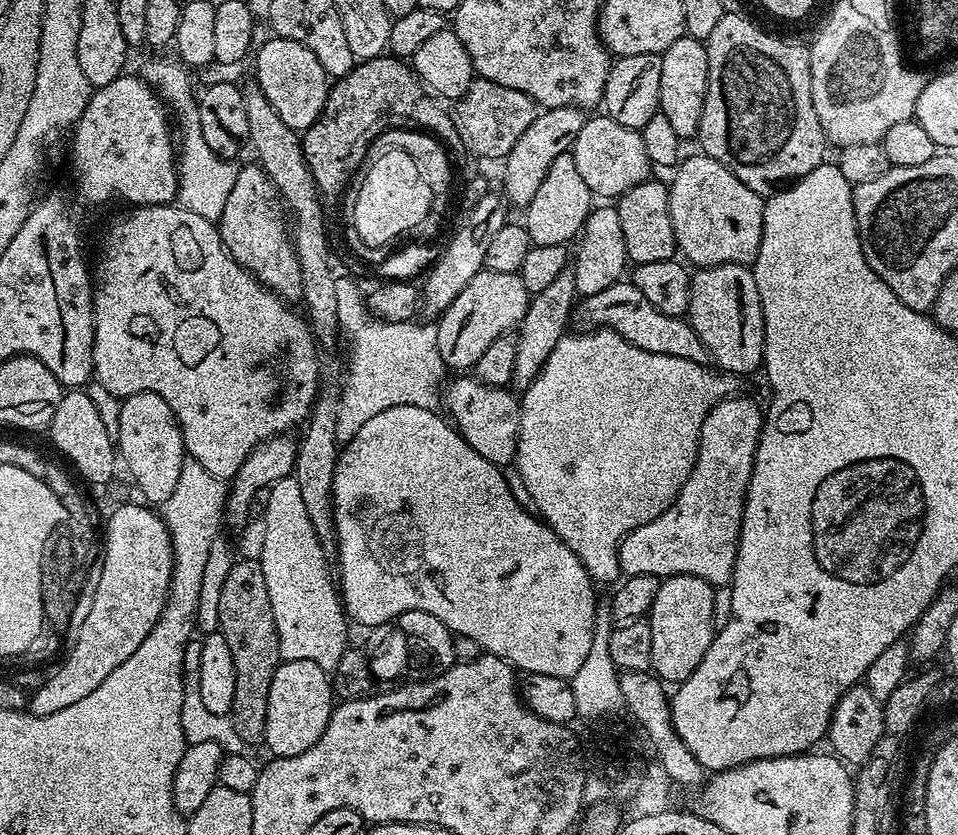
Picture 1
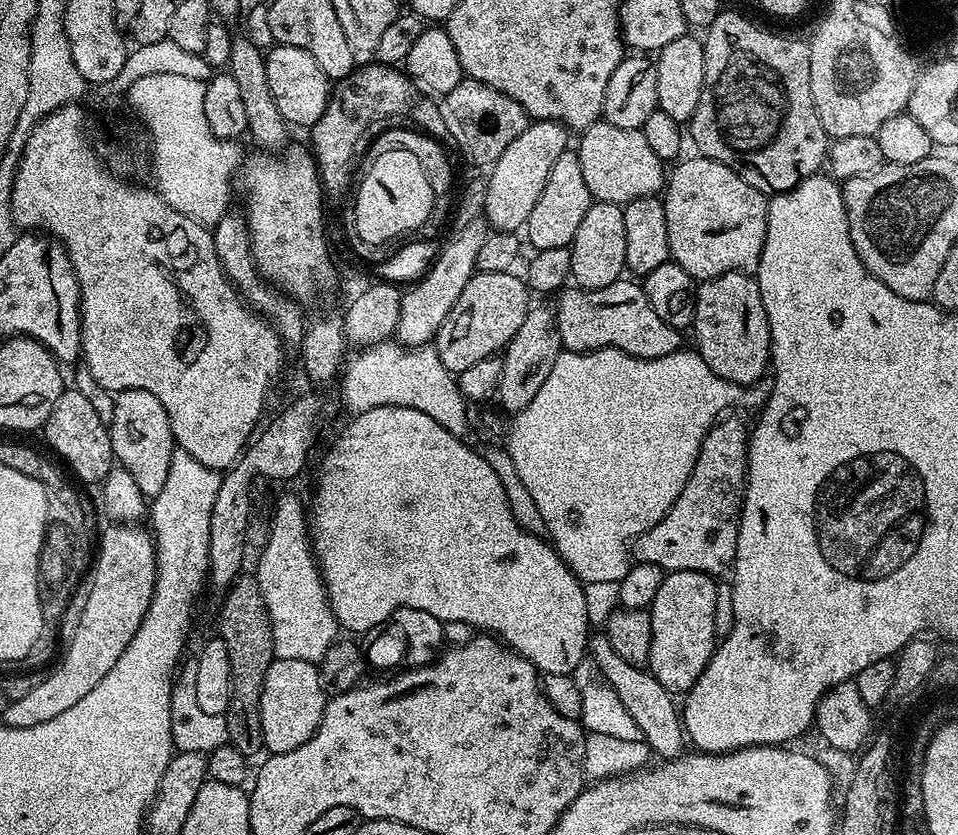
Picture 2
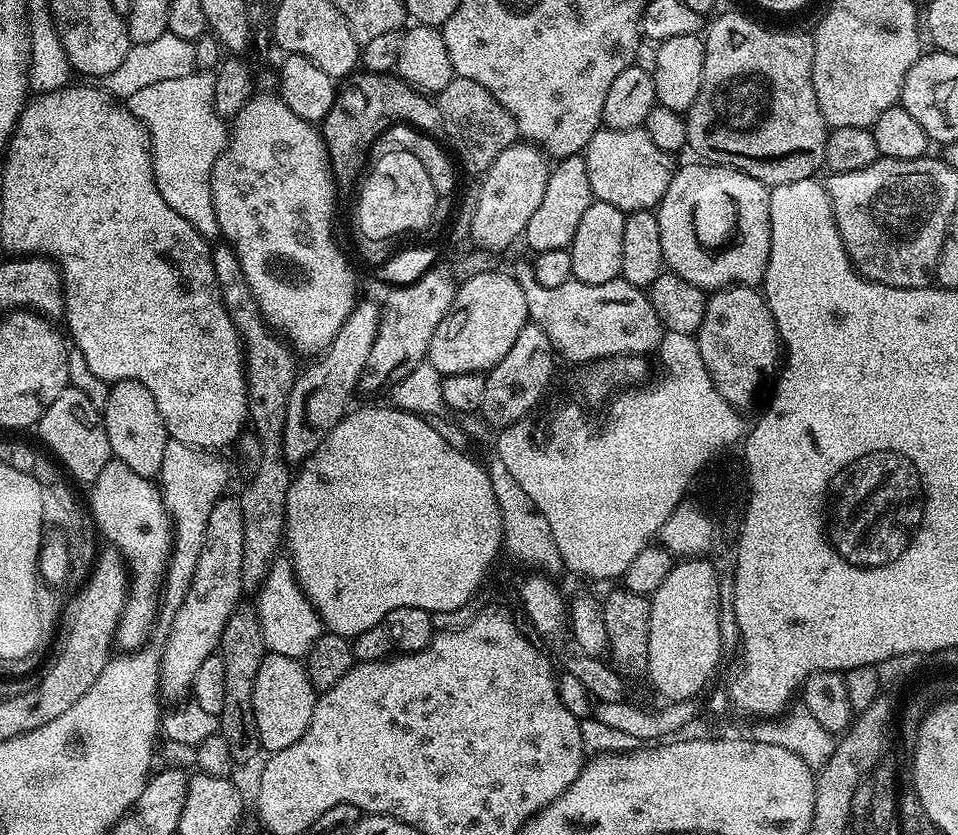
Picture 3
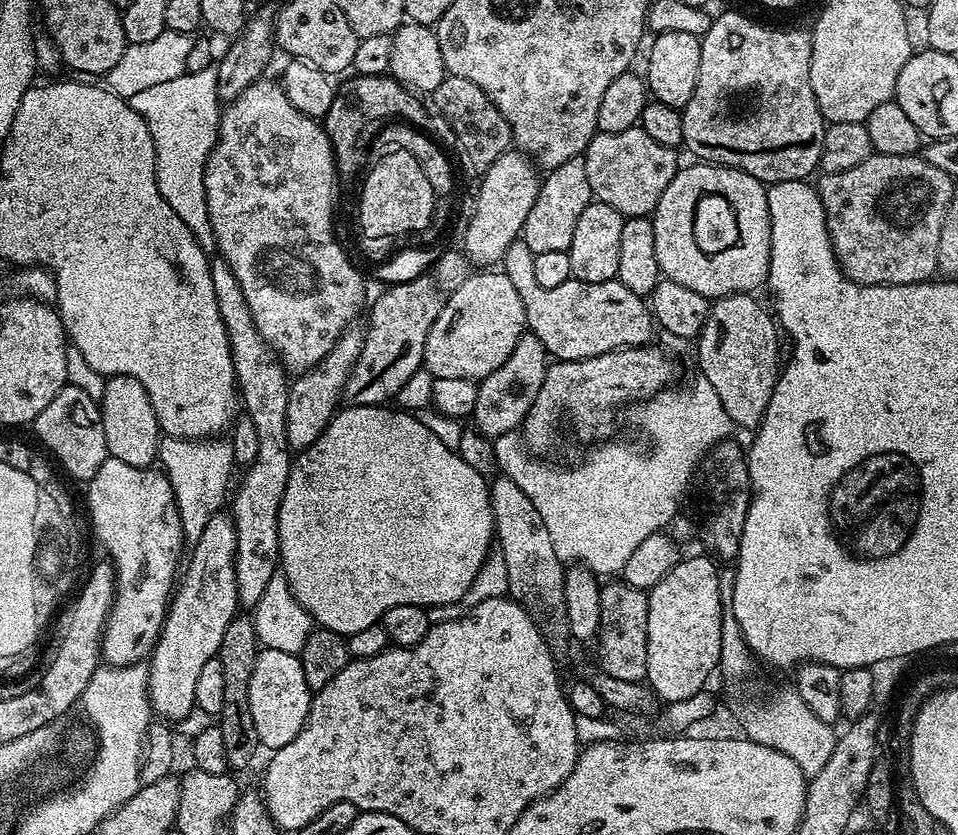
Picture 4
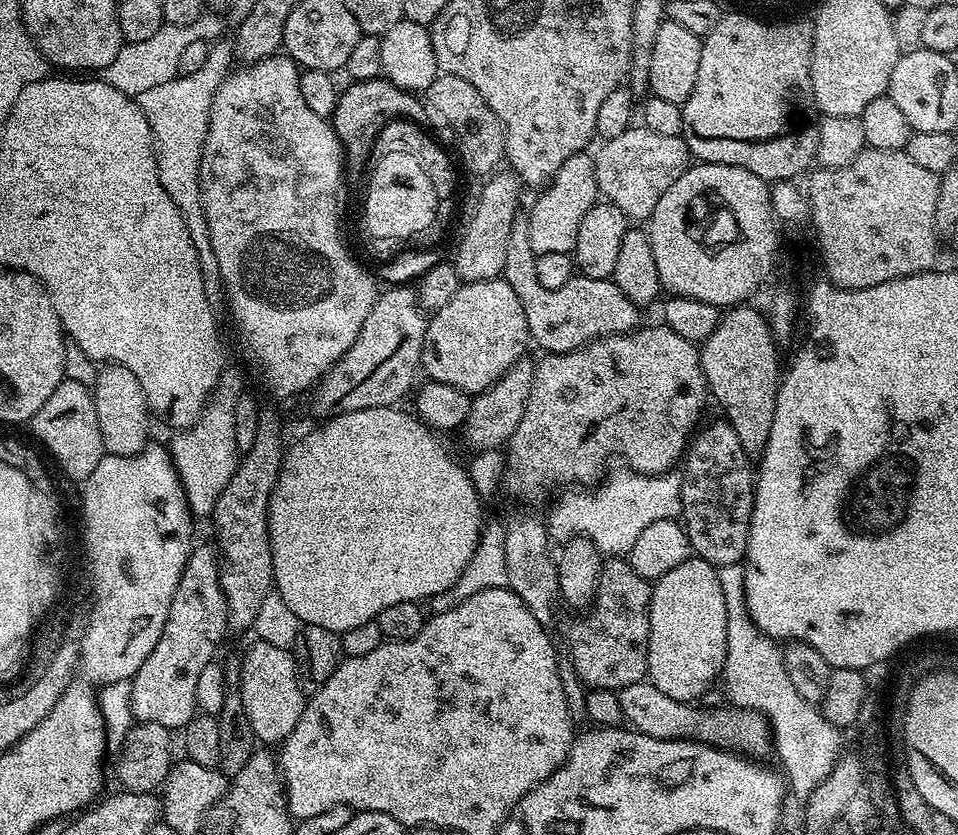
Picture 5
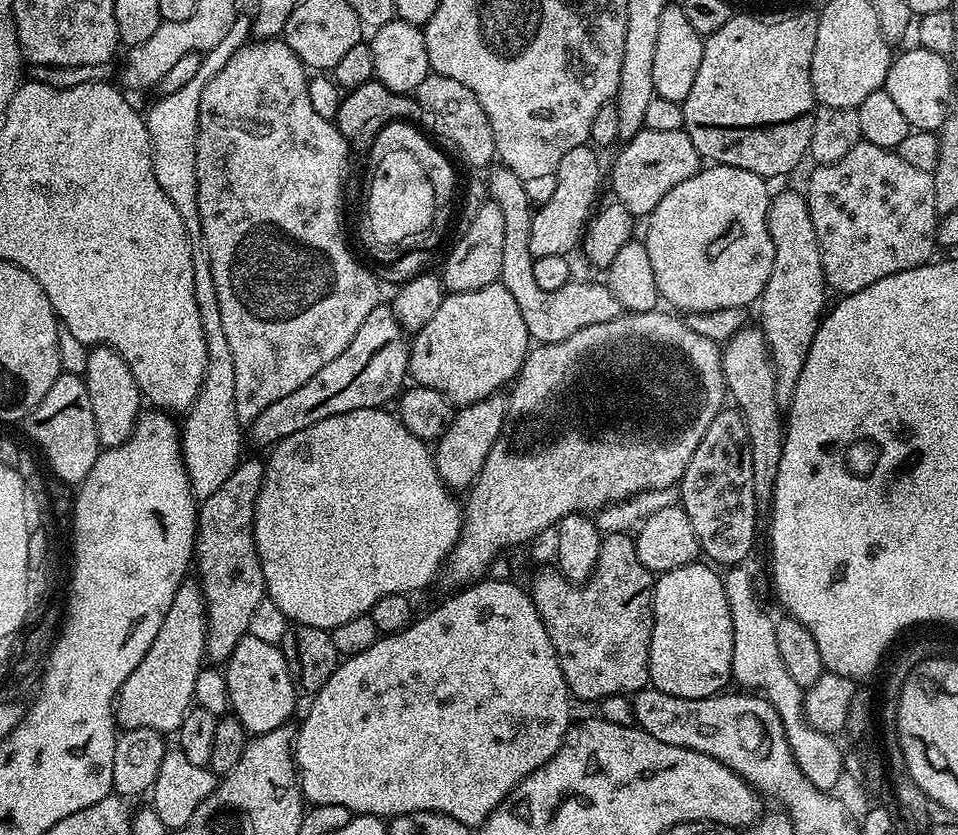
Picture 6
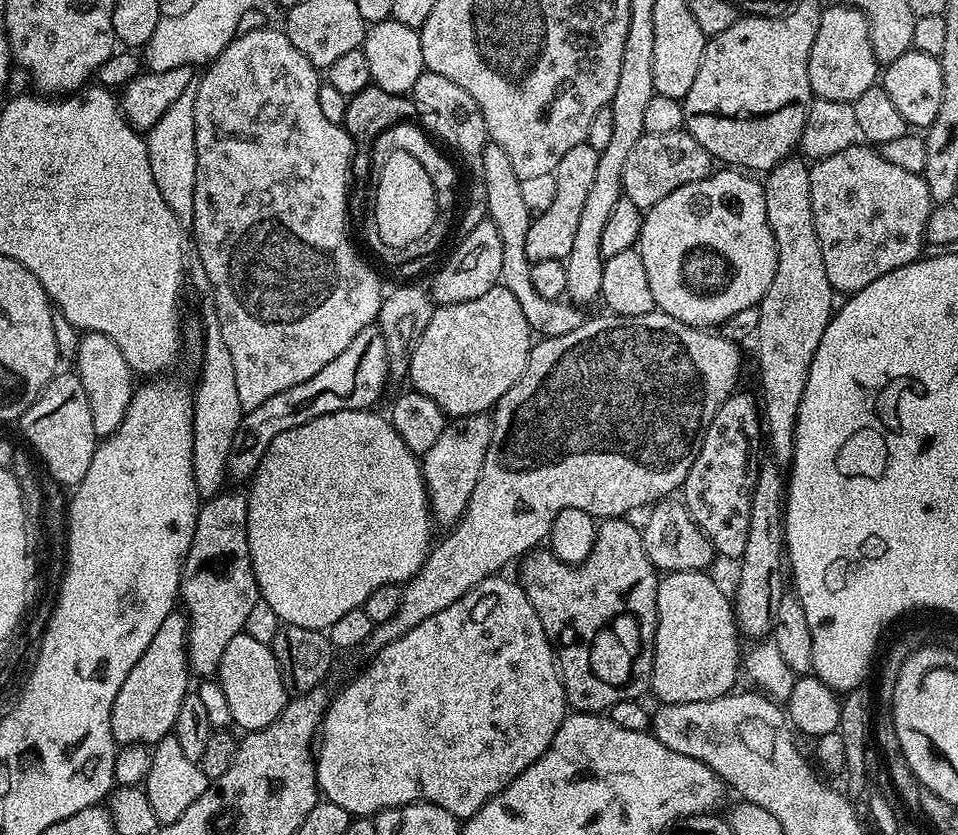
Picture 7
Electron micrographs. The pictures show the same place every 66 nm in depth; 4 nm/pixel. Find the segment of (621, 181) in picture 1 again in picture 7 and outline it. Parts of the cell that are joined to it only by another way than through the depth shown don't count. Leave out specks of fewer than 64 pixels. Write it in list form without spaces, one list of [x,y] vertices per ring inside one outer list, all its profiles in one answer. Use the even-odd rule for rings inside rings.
[[[683,130],[671,132],[670,134],[650,134],[645,132],[642,138],[638,138],[638,146],[634,146],[634,150],[630,150],[630,158],[626,160],[626,166],[622,174],[624,196],[630,202],[634,202],[634,206],[647,210],[653,208],[658,202],[662,202],[662,198],[666,198],[666,194],[678,190],[690,182],[705,180],[707,176],[712,175],[713,171],[714,161],[712,155],[702,146],[698,146],[698,142],[689,132]]]

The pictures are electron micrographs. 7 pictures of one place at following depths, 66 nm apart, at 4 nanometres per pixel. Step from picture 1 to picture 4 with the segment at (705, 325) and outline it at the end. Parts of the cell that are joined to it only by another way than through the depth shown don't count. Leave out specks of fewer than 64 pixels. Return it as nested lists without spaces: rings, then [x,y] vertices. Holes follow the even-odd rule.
[[[747,292],[719,297],[709,307],[706,326],[695,345],[696,356],[700,359],[699,375],[714,386],[714,394],[722,398],[722,406],[726,406],[726,414],[730,414],[737,429],[755,430],[760,427],[782,371],[781,333],[777,321],[773,313],[767,307],[764,309],[756,298]]]

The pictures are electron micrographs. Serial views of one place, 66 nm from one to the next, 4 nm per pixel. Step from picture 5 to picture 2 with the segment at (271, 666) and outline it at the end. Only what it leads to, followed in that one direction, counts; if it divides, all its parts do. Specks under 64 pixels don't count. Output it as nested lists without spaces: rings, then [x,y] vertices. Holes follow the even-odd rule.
[[[286,658],[273,659],[270,670],[266,670],[266,682],[262,682],[262,734],[264,748],[269,753],[285,752],[302,746],[318,730],[326,703],[324,683],[320,681],[320,670],[317,665]]]

